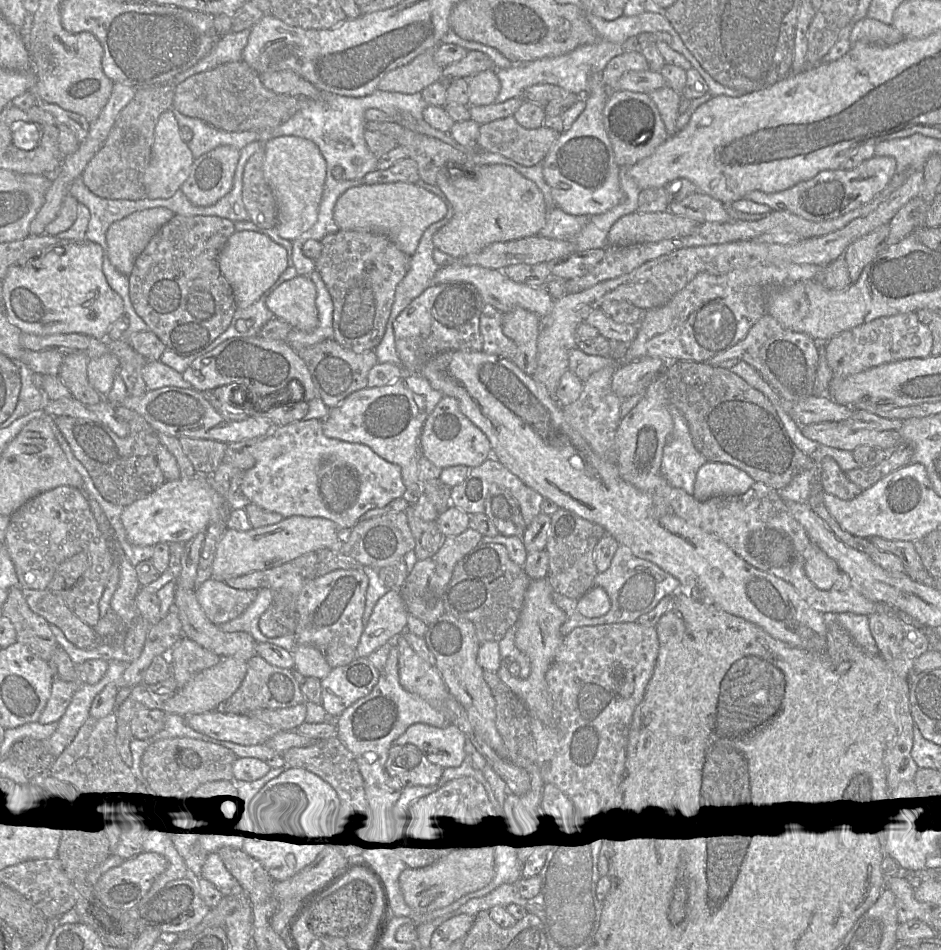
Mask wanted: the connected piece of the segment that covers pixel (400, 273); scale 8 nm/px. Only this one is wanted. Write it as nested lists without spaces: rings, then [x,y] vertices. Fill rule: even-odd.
[[[341,230],[326,235],[322,252],[315,260],[315,269],[321,275],[333,302],[333,339],[355,353],[374,350],[381,342],[394,302],[396,287],[410,267],[411,256],[400,250],[383,234],[367,230]]]

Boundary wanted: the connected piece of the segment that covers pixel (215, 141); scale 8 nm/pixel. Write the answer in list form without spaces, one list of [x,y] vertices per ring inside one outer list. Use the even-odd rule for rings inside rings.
[[[174,107],[171,108],[171,111],[179,127],[186,126],[192,130],[193,137],[186,144],[195,159],[217,146],[230,145],[241,150],[249,143],[259,140],[259,135],[253,131],[227,132],[198,118],[187,117]]]

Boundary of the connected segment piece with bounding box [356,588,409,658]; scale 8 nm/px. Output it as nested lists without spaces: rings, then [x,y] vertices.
[[[391,588],[376,603],[356,648],[356,658],[368,657],[406,631],[408,612],[400,591]]]

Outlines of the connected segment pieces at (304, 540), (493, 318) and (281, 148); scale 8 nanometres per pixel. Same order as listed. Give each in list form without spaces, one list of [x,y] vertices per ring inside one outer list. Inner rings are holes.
[[[291,516],[276,524],[239,531],[228,528],[220,539],[213,561],[212,579],[226,581],[251,572],[271,569],[320,549],[341,550],[342,531],[322,517]]]
[[[484,304],[480,314],[480,332],[483,339],[483,352],[513,360],[517,353],[516,344],[502,331],[503,314],[489,304]]]
[[[279,136],[263,143],[263,174],[276,199],[278,214],[275,229],[290,241],[310,229],[317,221],[326,181],[326,160],[318,145],[299,136]]]

